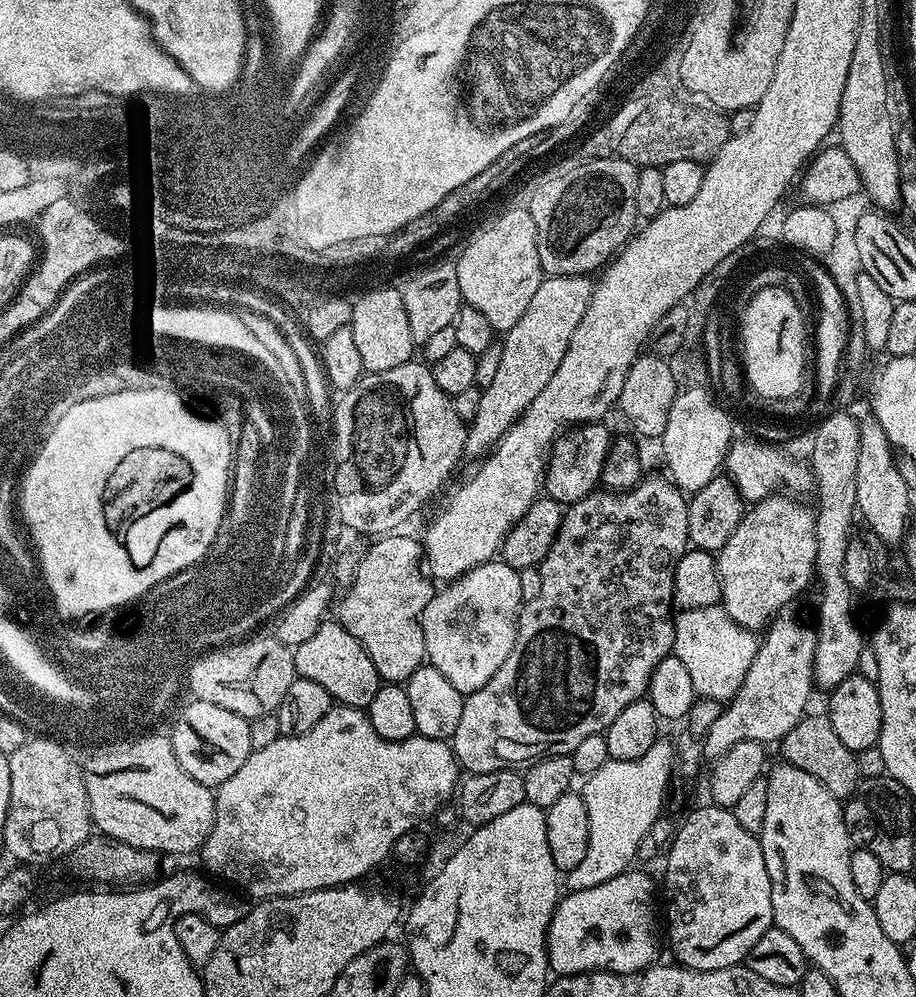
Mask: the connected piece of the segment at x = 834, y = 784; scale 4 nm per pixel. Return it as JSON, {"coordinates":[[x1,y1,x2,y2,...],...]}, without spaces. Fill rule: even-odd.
{"coordinates":[[807,713,784,735,780,747,783,754,781,757,787,763,798,766,812,777,818,778,836,799,846,800,856,791,861,779,856,755,839,741,838,734,834,733,833,726,825,713]]}

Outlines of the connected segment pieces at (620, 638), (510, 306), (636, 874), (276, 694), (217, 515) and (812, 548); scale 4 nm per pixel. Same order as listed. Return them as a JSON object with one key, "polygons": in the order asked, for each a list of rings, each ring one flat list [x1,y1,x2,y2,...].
{"polygons":[[[645,475,640,483,635,484,626,492,609,492,597,490,582,498,578,502,567,505,562,526,546,554,546,558,538,565,542,574,542,591,538,598,527,601,521,607,520,620,516,623,516,641,514,650,510,650,510,658,498,666,498,674,482,686,482,690,469,692,464,697,462,706,462,719,458,722,458,730,454,730,452,739,452,752,456,755,456,763,465,773,497,772,503,768,513,770,523,769,529,764,542,758,551,756,571,756,572,751,578,747,590,734,603,734,607,732,610,722,630,706,630,702,645,699,650,678,662,662,662,658,673,655,672,643,676,633,674,623,674,570,682,554,689,551,690,543,687,534,688,503,685,493,681,492,667,475]],[[522,206,505,216,467,250,455,261,461,301,481,312,497,333,510,331,514,322,526,314,526,306,530,306,538,286,546,279,538,258,534,218,527,207]],[[638,868,612,876,598,886,568,892,556,905,547,934,549,969,558,976,606,971,637,975,657,961,658,886]],[[273,636,255,638,240,640,227,647,215,649,193,661,186,673,186,686,190,688,190,696,195,700,214,702,214,706,222,706,234,714,243,716,249,722,257,720,259,716,273,715,282,698,286,696,290,682,296,679,293,649,278,642]],[[128,389,120,393,106,394,93,404,77,406,64,420,61,428,56,428,56,437,48,443,46,454,31,463,26,470,28,482,24,492,18,496,18,512,24,515,27,535,34,545,34,555,38,567,48,572,48,581,56,594,56,600,64,607,64,612,84,612,94,606,120,604,122,598,136,596,139,591,151,593,165,579,178,574,191,564,199,564,208,554,225,509,229,505,230,473,234,465,234,440,229,429,216,420,207,420,184,405,185,397,170,389]],[[773,494,753,503,743,513,737,529,718,553,716,569,720,572,722,606,728,617,738,622,738,626,763,629,780,609,793,603,791,600,811,580,813,583,816,570,816,514,811,507,808,509,799,502,799,499,788,494]]]}

